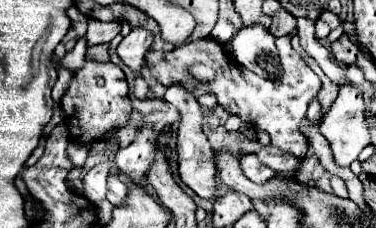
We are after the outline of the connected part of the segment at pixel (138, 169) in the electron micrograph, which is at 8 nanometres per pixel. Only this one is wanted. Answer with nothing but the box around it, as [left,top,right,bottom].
[114,125,156,193]

